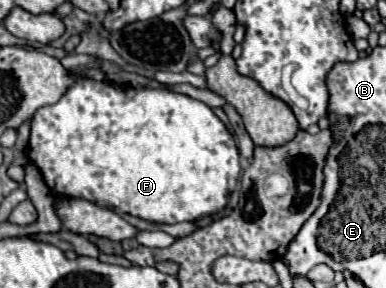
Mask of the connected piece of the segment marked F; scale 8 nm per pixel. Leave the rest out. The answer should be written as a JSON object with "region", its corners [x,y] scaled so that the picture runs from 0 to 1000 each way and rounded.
{"region":[[[220,267],[199,274],[142,365],[106,372],[85,399],[70,538],[75,538],[75,559],[106,594],[111,628],[122,635],[122,649],[142,677],[220,691],[220,698],[236,698],[256,719],[282,719],[282,726],[303,733],[308,747],[329,740],[329,747],[365,753],[386,774],[433,774],[433,781],[453,781],[453,774],[474,774],[474,767],[516,767],[526,753],[541,753],[541,747],[578,733],[593,705],[593,684],[598,684],[598,670],[614,642],[619,601],[624,601],[619,524],[614,524],[604,469],[583,448],[573,413],[531,358],[505,351],[484,330],[464,330],[464,323],[427,309],[427,302],[417,302],[417,309],[345,309],[345,302],[303,302],[303,295],[288,295],[277,281],[241,281],[241,274],[220,274]]]}

